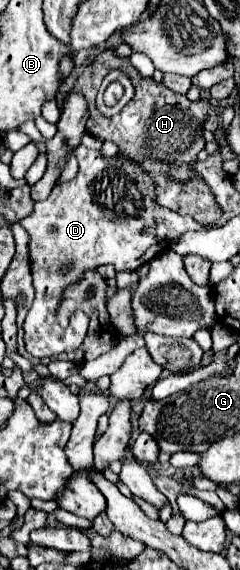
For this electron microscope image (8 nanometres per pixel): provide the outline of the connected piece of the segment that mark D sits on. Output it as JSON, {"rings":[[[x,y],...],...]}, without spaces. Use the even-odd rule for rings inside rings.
{"rings":[[[78,146],[74,154],[80,164],[78,176],[72,182],[56,184],[50,196],[42,202],[36,202],[34,212],[28,218],[20,220],[20,224],[30,236],[30,262],[32,262],[32,276],[36,288],[34,304],[24,320],[24,342],[26,342],[26,350],[36,358],[72,352],[82,344],[84,336],[88,334],[88,316],[84,312],[72,314],[70,324],[66,328],[62,328],[54,318],[56,302],[60,302],[60,290],[64,290],[68,282],[76,282],[76,278],[80,278],[80,274],[88,270],[88,266],[98,268],[102,264],[114,264],[118,272],[138,270],[138,266],[150,262],[156,252],[166,250],[184,232],[202,230],[202,226],[192,216],[180,216],[174,210],[160,208],[154,202],[156,196],[154,196],[152,180],[148,178],[148,174],[140,170],[140,166],[136,166],[128,158],[124,156],[106,158],[98,150],[88,150],[84,146]],[[144,228],[148,228],[150,234],[140,234]]]}

